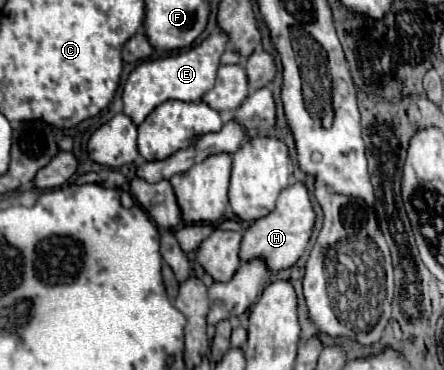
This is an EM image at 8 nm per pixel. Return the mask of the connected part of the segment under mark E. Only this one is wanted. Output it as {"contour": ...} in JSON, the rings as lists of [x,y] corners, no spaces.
{"contour":[[[219,31],[209,35],[201,45],[195,45],[175,54],[161,57],[161,59],[144,60],[127,79],[123,87],[123,113],[133,119],[135,125],[139,125],[157,105],[169,99],[179,101],[201,101],[201,97],[213,87],[221,55],[229,43],[229,37]]]}

